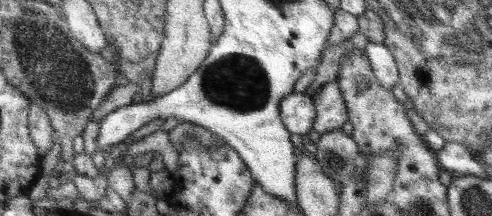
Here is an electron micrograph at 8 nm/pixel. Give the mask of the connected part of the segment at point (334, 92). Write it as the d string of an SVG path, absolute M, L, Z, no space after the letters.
M336 80L325 83L320 91L313 95L313 101L316 115L312 130L317 133L324 134L331 130L339 130L348 120L345 101Z

